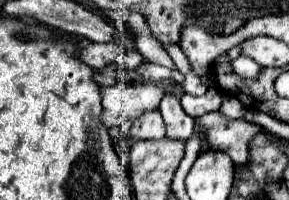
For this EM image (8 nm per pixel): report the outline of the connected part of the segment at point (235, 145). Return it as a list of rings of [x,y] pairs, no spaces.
[[[216,111],[194,119],[194,131],[202,135],[204,147],[226,151],[236,165],[244,165],[248,161],[248,141],[260,127],[244,119],[228,119]]]

